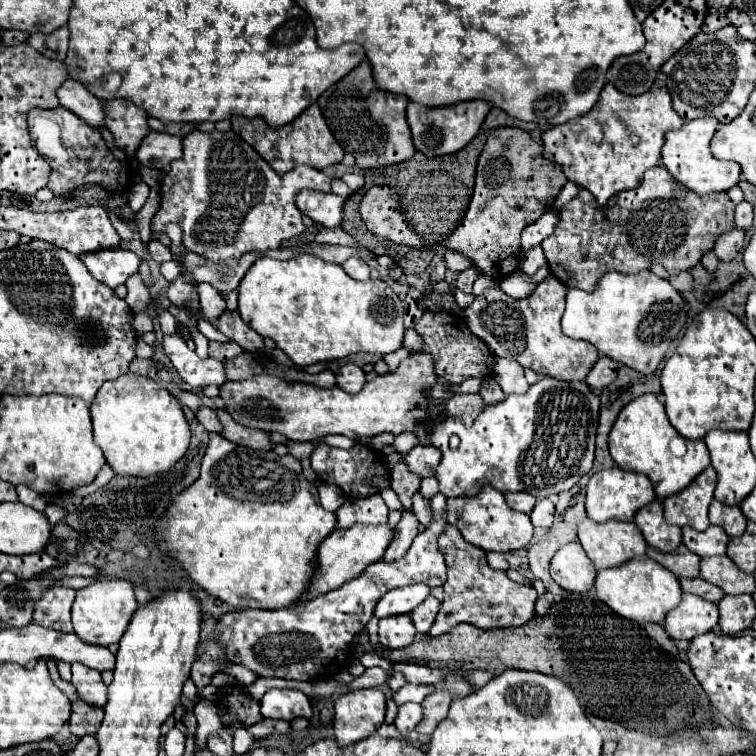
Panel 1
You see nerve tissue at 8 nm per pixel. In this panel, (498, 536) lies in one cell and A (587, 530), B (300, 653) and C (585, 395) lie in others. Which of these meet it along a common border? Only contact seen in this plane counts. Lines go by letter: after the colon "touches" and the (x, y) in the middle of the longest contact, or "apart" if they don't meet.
A: apart
B: touches (446, 511)
C: touches (478, 493)

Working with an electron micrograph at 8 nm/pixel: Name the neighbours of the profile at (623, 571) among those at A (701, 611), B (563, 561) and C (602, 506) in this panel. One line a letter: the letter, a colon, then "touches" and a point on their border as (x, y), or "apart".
A: touches (672, 608)
B: touches (594, 579)
C: apart

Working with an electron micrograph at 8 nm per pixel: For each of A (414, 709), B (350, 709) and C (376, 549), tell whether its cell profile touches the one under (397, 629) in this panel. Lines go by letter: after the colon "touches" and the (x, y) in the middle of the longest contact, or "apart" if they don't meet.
A: apart
B: apart
C: apart

